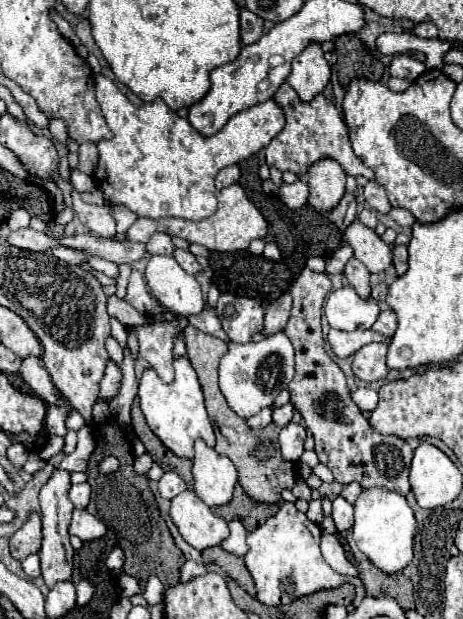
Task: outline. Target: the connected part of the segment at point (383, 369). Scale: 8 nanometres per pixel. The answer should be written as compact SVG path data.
M372 342L372 344L366 344L364 348L360 348L354 354L354 362L352 362L354 374L364 382L384 380L388 374L386 348L388 348L388 344L384 344L384 342L382 344Z

